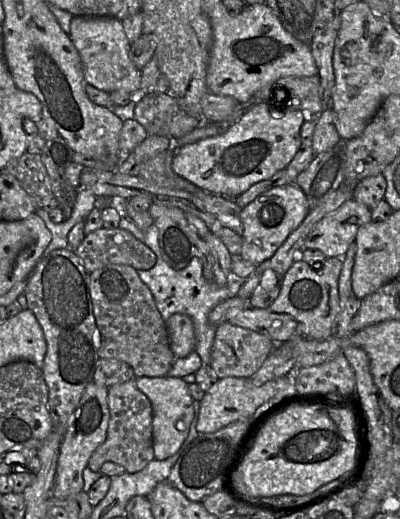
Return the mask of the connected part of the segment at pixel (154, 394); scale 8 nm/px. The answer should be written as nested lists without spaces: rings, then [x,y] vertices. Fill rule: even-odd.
[[[136,377],[137,388],[145,394],[153,409],[153,449],[154,459],[165,460],[173,456],[188,436],[194,418],[194,406],[189,384],[177,377]]]

